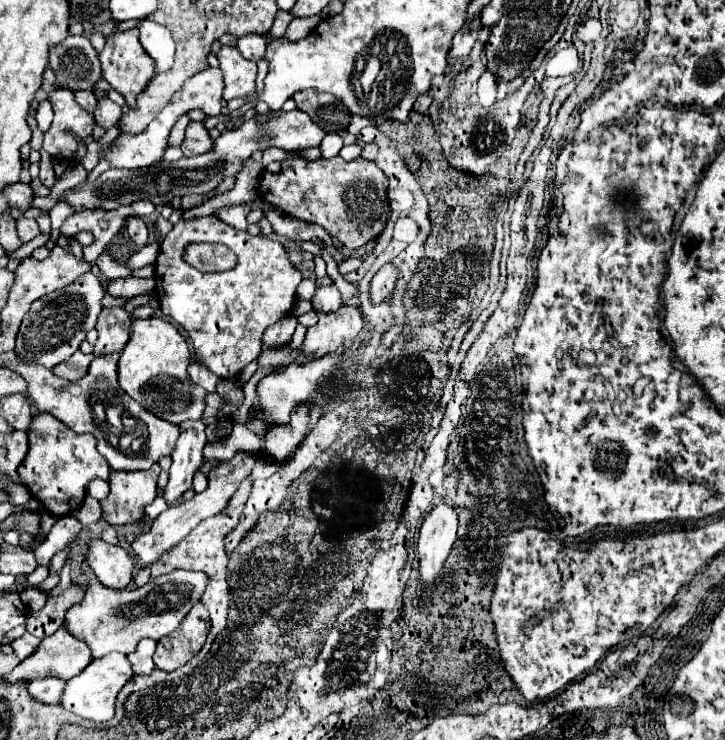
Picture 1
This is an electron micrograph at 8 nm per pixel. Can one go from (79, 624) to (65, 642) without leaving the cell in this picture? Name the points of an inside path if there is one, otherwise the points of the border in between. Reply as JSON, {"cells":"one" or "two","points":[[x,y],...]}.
{"cells":"two","points":[[64,626],[69,633],[85,640],[89,649],[91,649],[92,659]]}

